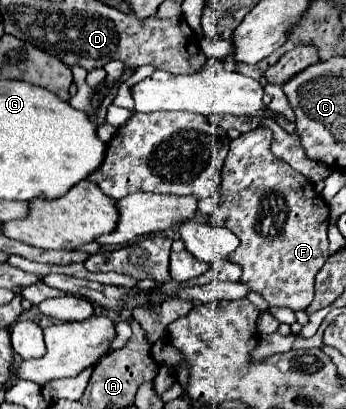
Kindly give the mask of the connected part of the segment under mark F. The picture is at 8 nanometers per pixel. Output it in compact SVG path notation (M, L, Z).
M264 127L230 141L212 223L230 229L240 239L228 261L242 267L242 283L260 293L270 305L284 305L298 311L312 303L314 277L330 257L330 209L310 179L272 155L270 143L272 131Z

